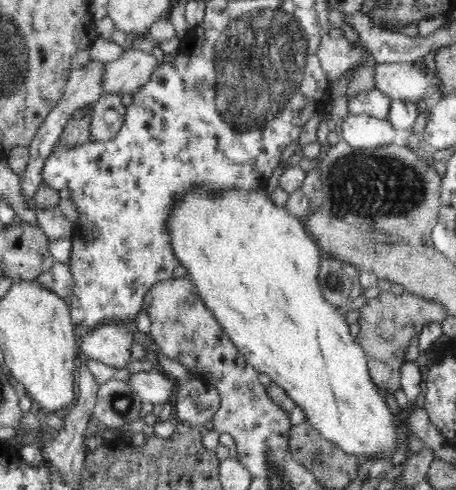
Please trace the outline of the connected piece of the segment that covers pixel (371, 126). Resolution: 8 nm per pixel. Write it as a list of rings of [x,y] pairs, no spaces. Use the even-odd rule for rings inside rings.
[[[348,114],[339,128],[339,134],[351,147],[376,148],[392,144],[396,130],[389,120],[364,114]]]

